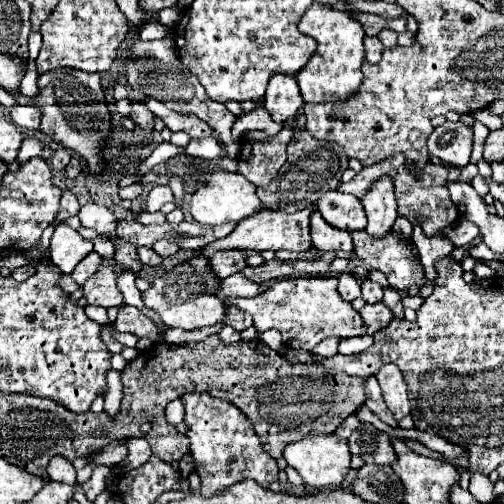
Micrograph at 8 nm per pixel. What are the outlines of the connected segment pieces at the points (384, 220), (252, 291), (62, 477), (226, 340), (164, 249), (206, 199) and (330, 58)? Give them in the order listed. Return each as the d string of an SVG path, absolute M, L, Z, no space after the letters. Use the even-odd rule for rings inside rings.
M382 176L380 180L376 180L370 192L366 194L366 198L362 200L362 206L368 218L366 232L376 238L386 236L392 230L394 220L398 216L392 180L388 176Z
M234 274L234 276L228 276L226 280L222 280L216 296L220 296L220 298L224 298L224 296L250 298L250 296L258 296L258 292L264 292L264 286L248 280L244 274Z
M54 456L54 460L50 460L48 476L54 482L64 482L64 484L74 484L76 482L76 470L74 470L72 462L62 458L62 456Z
M222 326L222 330L218 332L222 344L232 344L232 342L238 342L240 340L240 332L234 330L232 326Z
M158 240L152 248L154 248L162 258L170 258L170 256L174 256L174 254L180 250L174 242L168 242L168 240Z
M194 170L192 174L198 180L198 184L196 184L196 190L192 194L190 212L192 212L192 216L198 224L218 226L218 224L224 224L224 222L230 222L230 220L240 222L240 220L252 216L258 210L260 200L256 196L256 186L250 184L242 174L232 174L232 172L226 172L226 170L204 172L204 176L202 176L202 172Z
M312 4L298 24L300 32L312 36L318 42L314 56L298 72L296 82L304 102L340 102L346 100L362 82L362 62L364 62L364 28L348 12L326 8L324 4Z

